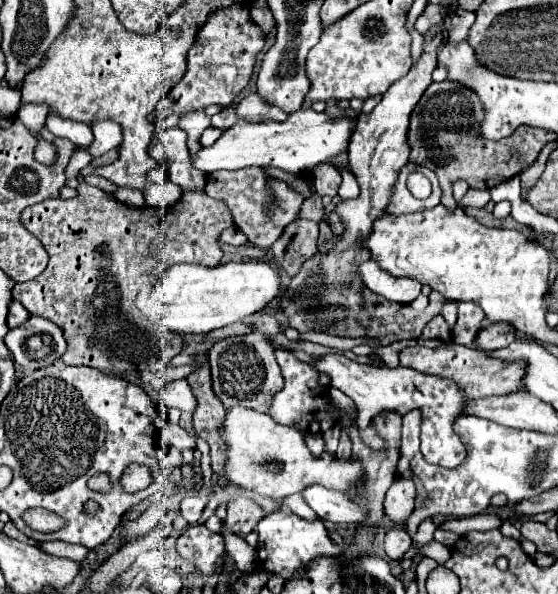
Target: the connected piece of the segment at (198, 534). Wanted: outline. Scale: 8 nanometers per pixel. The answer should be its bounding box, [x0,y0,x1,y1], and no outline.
[177,525,225,575]

